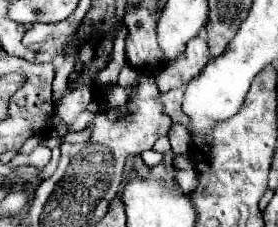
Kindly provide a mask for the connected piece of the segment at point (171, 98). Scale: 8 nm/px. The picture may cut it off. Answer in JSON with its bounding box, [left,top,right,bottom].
[159,88,189,126]

